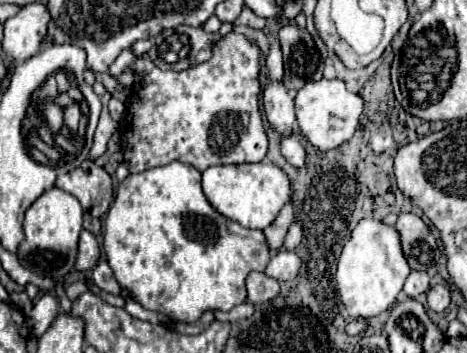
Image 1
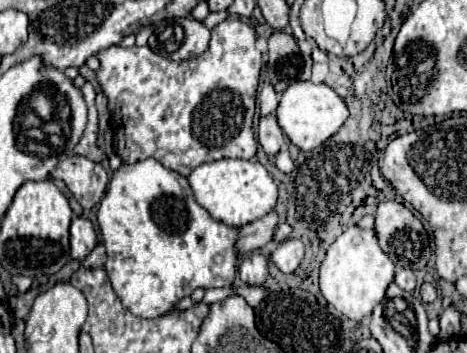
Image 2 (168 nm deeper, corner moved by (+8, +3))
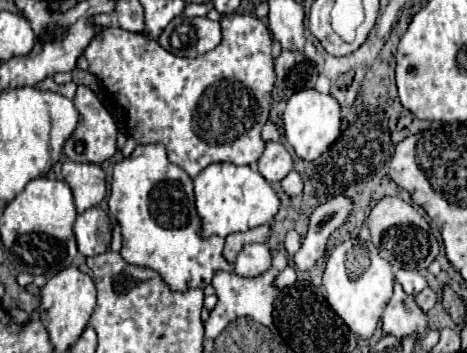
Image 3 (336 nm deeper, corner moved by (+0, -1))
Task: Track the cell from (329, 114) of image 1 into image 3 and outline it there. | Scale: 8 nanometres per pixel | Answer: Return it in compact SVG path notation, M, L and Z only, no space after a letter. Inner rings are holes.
M304 89L290 97L284 113L282 113L282 125L284 125L284 137L294 147L296 155L304 161L314 161L320 157L330 143L336 141L340 135L340 103L332 95L322 95L316 89Z

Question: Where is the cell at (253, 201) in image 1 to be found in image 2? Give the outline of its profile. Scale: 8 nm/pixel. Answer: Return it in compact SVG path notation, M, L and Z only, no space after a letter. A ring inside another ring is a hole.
M220 159L202 163L190 173L188 183L196 201L210 213L210 217L230 227L242 227L244 223L252 223L264 217L268 211L274 209L278 199L276 183L268 175L266 167L256 159Z

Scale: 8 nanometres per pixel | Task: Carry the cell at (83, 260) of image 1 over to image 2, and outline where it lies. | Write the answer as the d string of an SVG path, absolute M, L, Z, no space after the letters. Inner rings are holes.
M74 217L70 225L70 247L72 247L72 257L82 261L98 243L98 233L96 227L88 217Z

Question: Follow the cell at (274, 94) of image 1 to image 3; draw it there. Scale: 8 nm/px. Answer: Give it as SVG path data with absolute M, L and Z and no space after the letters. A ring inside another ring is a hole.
M268 141L266 149L258 161L260 173L270 181L282 181L284 175L288 175L288 171L292 169L292 157L288 153L288 149L284 147L284 143L280 141Z

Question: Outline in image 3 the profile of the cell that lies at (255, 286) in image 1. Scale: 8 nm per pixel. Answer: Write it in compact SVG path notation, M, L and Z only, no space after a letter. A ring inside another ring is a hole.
M252 243L240 251L234 261L234 271L240 277L258 277L270 269L272 253L266 243Z

